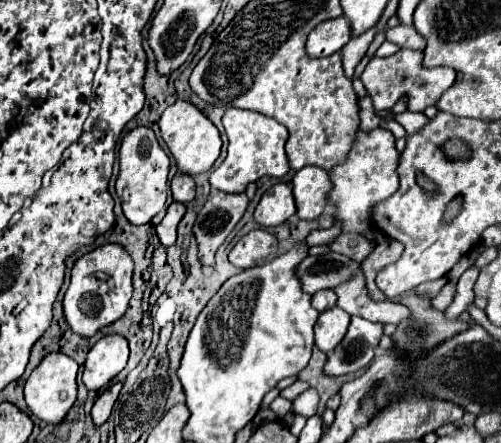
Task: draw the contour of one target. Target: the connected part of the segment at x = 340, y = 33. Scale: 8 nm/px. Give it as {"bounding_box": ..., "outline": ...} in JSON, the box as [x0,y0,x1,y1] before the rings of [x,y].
{"bounding_box":[306,17,350,57],"outline":[[[346,17],[328,19],[312,29],[312,33],[308,35],[306,51],[310,57],[328,57],[340,51],[350,39],[350,23]]]}

